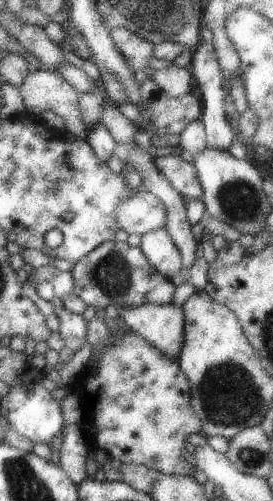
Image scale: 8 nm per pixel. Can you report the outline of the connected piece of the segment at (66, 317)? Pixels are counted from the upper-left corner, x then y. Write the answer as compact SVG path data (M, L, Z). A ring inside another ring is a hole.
M55 295L50 301L53 304L53 314L59 318L58 332L64 339L65 346L77 351L85 342L87 320L82 315L70 312L64 305L62 297Z

